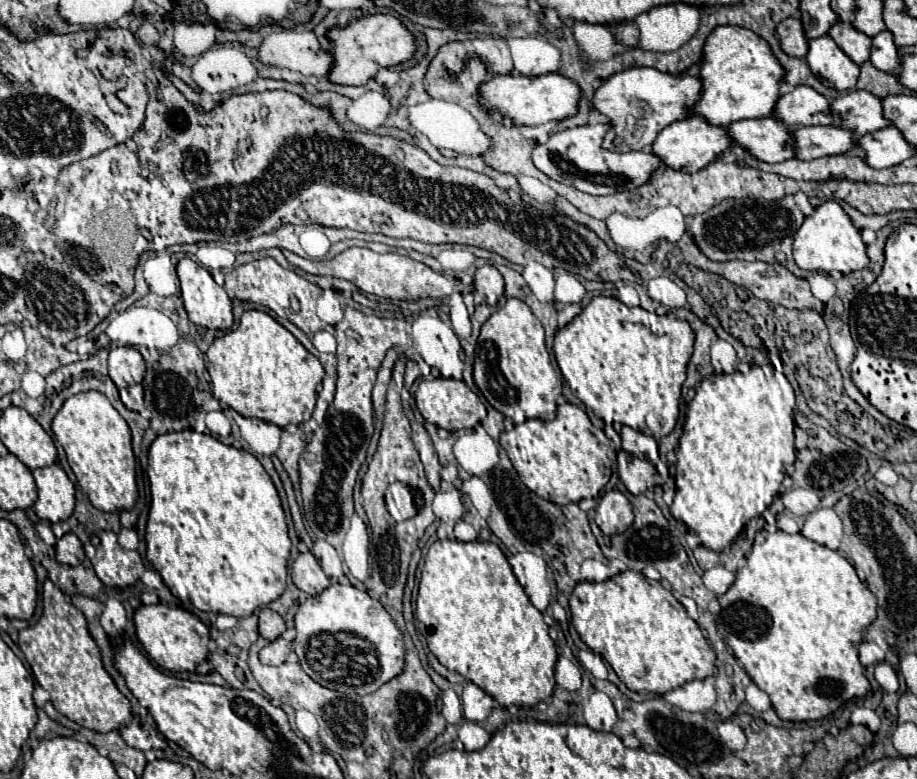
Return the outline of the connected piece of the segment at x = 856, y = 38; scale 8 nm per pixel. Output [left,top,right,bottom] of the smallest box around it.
[828,23,872,65]

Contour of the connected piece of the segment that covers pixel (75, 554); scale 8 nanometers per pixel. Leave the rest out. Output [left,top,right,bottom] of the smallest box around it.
[56,533,84,565]

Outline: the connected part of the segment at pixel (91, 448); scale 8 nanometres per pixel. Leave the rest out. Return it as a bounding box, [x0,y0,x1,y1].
[52,391,138,511]

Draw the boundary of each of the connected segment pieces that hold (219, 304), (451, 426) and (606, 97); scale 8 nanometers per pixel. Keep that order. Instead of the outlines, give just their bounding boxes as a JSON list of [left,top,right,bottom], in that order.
[[176,257,232,331],[414,377,487,431],[594,67,702,151]]

